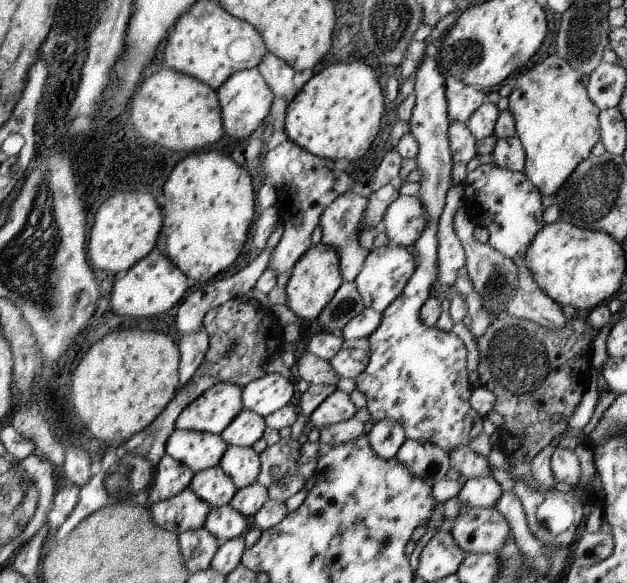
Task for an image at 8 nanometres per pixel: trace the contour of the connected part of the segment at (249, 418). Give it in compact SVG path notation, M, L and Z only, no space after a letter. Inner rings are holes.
M244 408L220 436L228 445L252 447L263 436L265 427L264 417Z

